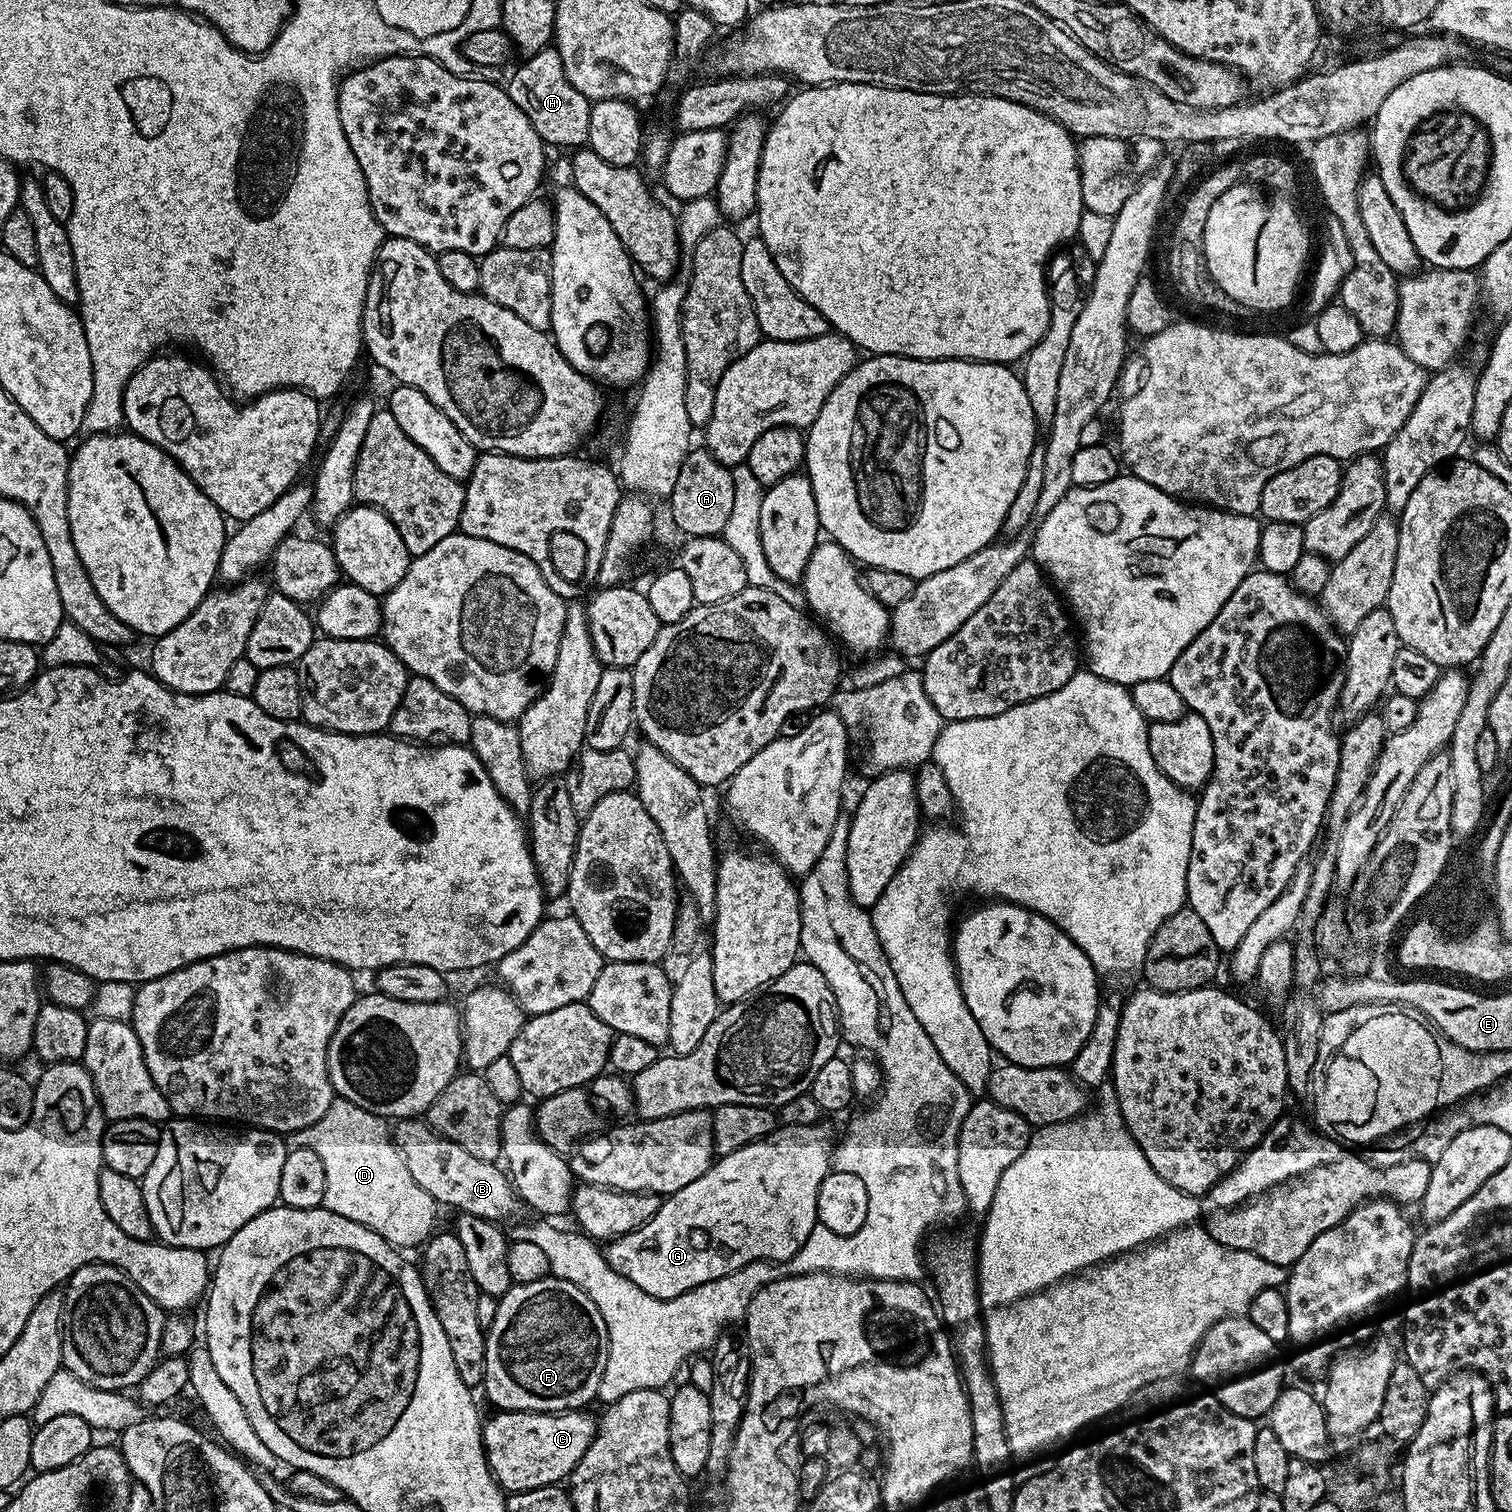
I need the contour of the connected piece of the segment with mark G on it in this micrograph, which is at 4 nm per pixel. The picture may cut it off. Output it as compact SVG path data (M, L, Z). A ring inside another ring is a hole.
M780 1126L763 1140L755 1140L742 1146L742 1150L734 1150L734 1154L719 1157L702 1178L694 1178L690 1186L682 1186L682 1190L661 1199L658 1214L654 1214L650 1222L607 1241L604 1261L622 1274L622 1278L630 1278L638 1290L669 1300L706 1282L714 1282L714 1278L734 1274L734 1270L742 1270L742 1266L755 1260L790 1259L798 1254L802 1242L810 1238L813 1221L807 1220L807 1216L810 1216L813 1194L830 1171L830 1156L826 1148L824 1152L824 1136L820 1130L816 1126Z

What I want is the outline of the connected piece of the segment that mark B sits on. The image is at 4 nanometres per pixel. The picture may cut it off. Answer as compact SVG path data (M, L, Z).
M420 1118L395 1121L394 1139L410 1174L414 1174L414 1182L418 1182L418 1186L422 1186L422 1190L426 1190L426 1194L430 1194L437 1205L444 1207L445 1204L448 1208L456 1208L457 1213L474 1214L478 1218L486 1218L493 1222L508 1220L515 1214L516 1208L512 1205L512 1200L517 1199L516 1190L512 1186L507 1171L499 1163L474 1158L474 1154L462 1150L458 1142L450 1142L446 1137L439 1136L427 1122Z

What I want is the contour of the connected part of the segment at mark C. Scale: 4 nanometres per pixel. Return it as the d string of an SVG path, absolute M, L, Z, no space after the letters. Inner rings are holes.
M588 1410L570 1412L497 1411L483 1421L484 1457L505 1493L525 1492L567 1481L586 1452L598 1423Z

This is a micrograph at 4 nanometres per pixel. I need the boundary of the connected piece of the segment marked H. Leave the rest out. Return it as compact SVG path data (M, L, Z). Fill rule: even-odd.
M549 46L527 57L525 64L506 83L508 97L530 118L530 126L540 135L545 145L557 144L560 148L576 150L587 145L590 134L592 104L574 86L570 86L560 55Z

